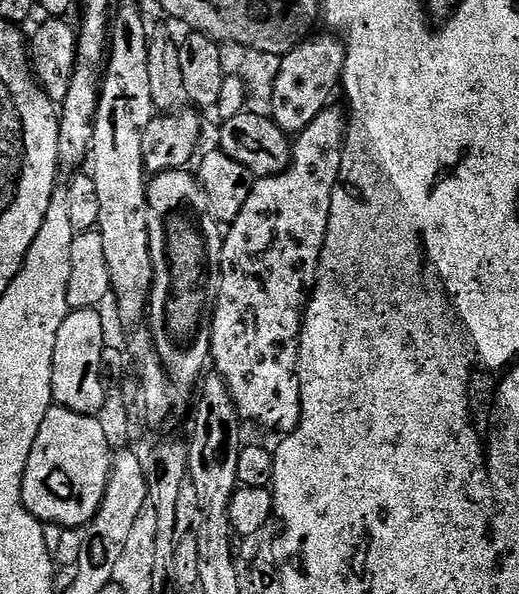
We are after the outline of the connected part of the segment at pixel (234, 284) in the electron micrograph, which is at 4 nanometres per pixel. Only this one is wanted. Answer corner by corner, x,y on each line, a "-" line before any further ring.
342,110
330,111
326,112
327,163
323,159
296,158
287,170
260,178
260,183
258,180
252,186
249,201
245,201
241,213
226,228
223,247
217,256
217,267
219,263
219,275
223,280
219,283
219,300
216,303
214,300
209,315
210,362
220,367
216,368
227,380
240,416
263,427
276,427
279,433
291,431
299,423
299,333
303,329
309,296
317,282
319,258
329,225
331,194
339,182
343,160
345,115

